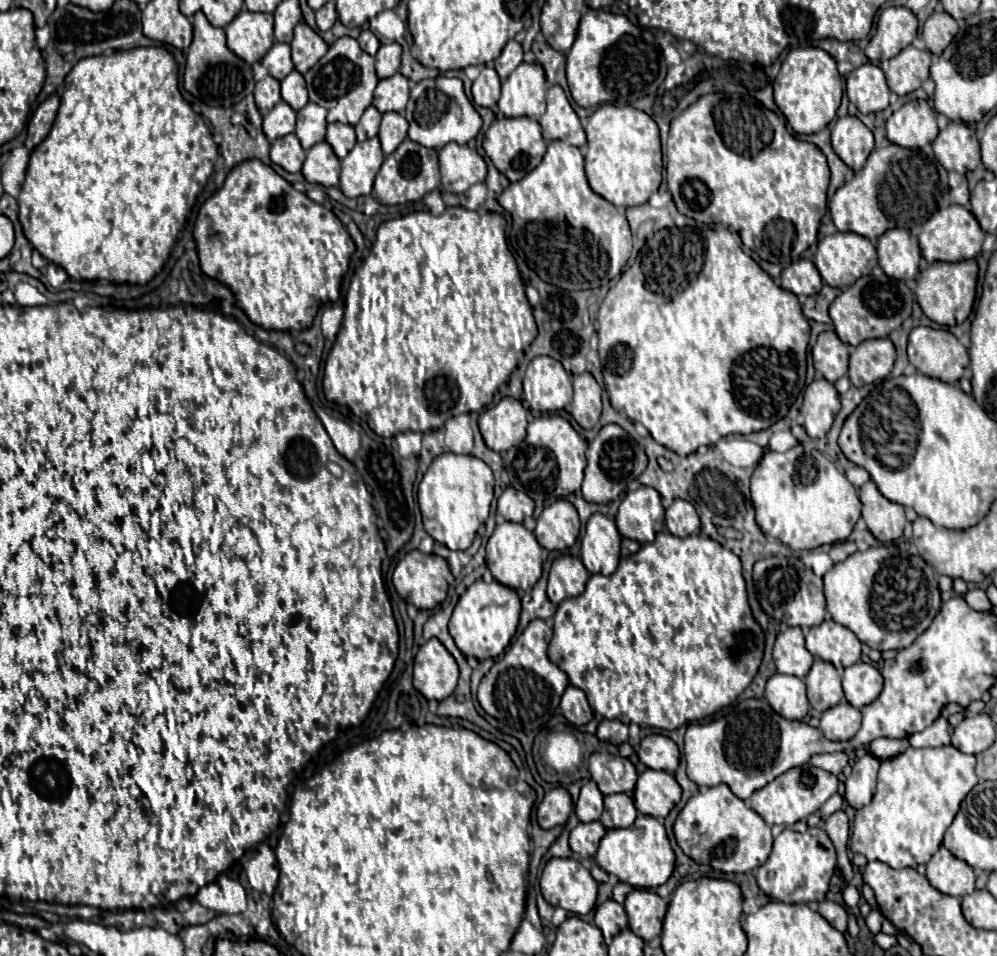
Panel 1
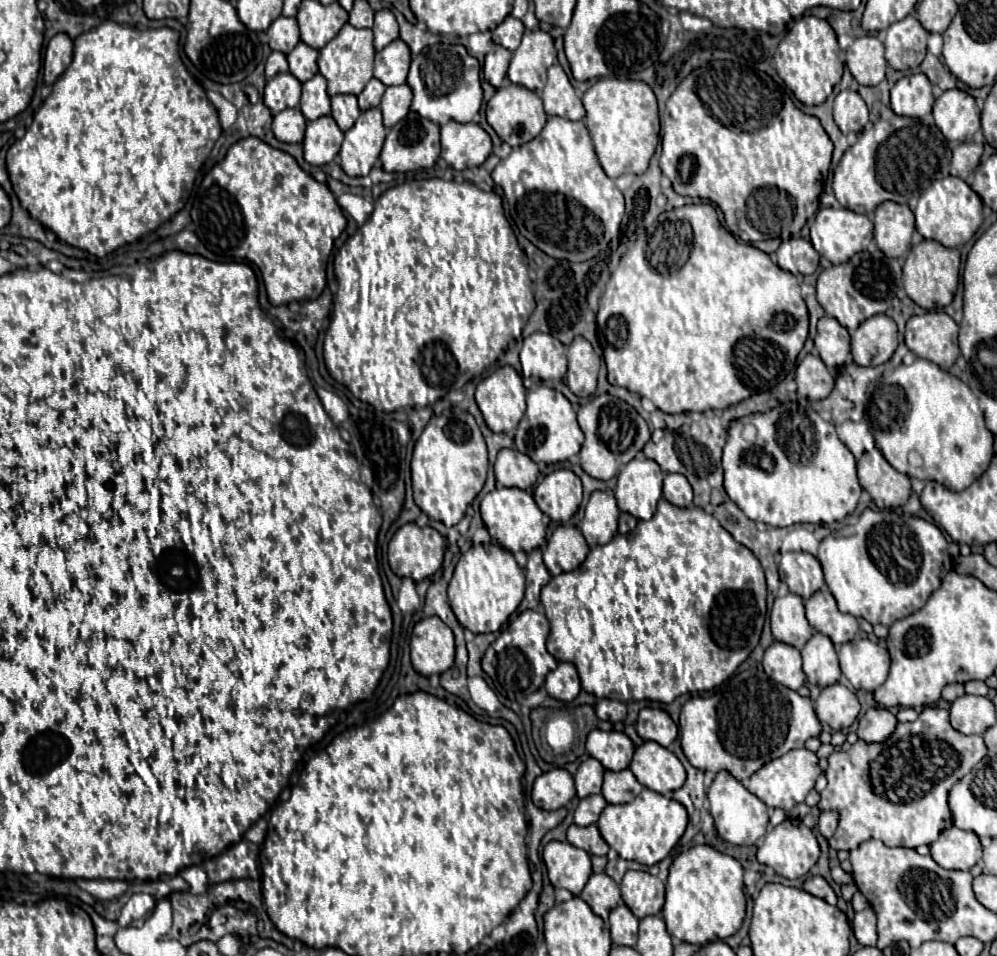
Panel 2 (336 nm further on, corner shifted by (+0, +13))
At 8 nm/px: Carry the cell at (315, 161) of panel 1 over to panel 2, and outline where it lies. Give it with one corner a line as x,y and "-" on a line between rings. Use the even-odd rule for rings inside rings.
329,115
309,121
303,141
305,161
309,165
327,165
339,153
341,143
343,143
343,133

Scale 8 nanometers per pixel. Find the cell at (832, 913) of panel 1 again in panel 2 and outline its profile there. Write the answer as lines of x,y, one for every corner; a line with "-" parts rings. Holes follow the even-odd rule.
821,875
809,877
809,879
803,883
803,889
805,889
807,893
819,897
819,899
825,899
829,905
837,905
837,895
835,895
835,891
829,887
829,883
827,883

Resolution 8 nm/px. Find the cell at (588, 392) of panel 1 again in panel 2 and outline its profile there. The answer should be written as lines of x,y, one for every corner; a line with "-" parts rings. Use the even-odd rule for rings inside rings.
577,337
567,347
569,371
567,371
567,387
577,397
589,397
597,389
597,373
601,367
601,359
593,351
591,343
583,337

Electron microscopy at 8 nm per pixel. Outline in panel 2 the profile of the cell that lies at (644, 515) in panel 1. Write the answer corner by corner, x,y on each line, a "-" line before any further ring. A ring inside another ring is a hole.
629,461
617,477
615,499
619,509
635,519
649,519
657,507
661,485
663,473
655,461

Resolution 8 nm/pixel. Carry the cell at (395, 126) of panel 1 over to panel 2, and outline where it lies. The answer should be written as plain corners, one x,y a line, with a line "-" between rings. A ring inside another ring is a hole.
395,85
387,87
383,99
381,99
381,113
383,113
383,123
387,129
391,129
395,123
399,123
411,105
411,89
409,85

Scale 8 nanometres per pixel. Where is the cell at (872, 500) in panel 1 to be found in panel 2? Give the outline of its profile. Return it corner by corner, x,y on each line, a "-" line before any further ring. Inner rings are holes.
879,449
861,455
857,461
857,475
861,487
881,511
905,505
911,495
909,477
893,469

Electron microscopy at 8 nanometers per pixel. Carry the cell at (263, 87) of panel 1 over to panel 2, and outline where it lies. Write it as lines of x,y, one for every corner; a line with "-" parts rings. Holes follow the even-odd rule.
273,51
273,53
269,55
267,63
265,63
265,77
271,79
273,75
277,75
277,73
287,73
287,71
289,71
289,67
287,67
287,59
285,59
285,55

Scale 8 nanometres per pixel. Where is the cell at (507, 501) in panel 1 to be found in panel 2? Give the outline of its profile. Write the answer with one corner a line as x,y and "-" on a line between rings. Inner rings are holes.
501,449
495,461
495,477
503,487
517,487
529,491
537,481
537,465
519,451

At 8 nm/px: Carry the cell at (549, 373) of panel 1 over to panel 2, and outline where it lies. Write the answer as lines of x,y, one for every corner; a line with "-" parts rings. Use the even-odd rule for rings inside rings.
533,333
525,339
521,349
523,377
537,377
541,381
561,381
567,371
565,345
545,333

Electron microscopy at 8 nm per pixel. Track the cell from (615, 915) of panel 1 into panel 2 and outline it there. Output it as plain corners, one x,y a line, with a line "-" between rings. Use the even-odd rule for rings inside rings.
605,873
591,875
585,889
581,891
581,899
593,909
595,915
607,921
609,913
621,903
619,885

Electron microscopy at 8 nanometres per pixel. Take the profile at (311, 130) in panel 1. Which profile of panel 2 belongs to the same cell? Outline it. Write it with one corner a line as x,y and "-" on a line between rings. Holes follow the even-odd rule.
317,73
313,79
303,83
299,109
303,111
305,119
309,119
309,121
331,113
329,95
327,95
327,83
325,83
325,77
321,73

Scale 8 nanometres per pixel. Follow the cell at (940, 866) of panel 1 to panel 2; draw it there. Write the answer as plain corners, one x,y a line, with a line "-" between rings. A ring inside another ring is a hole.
953,825
931,845
931,857
943,869
969,871
981,859
979,837
973,831
961,831

